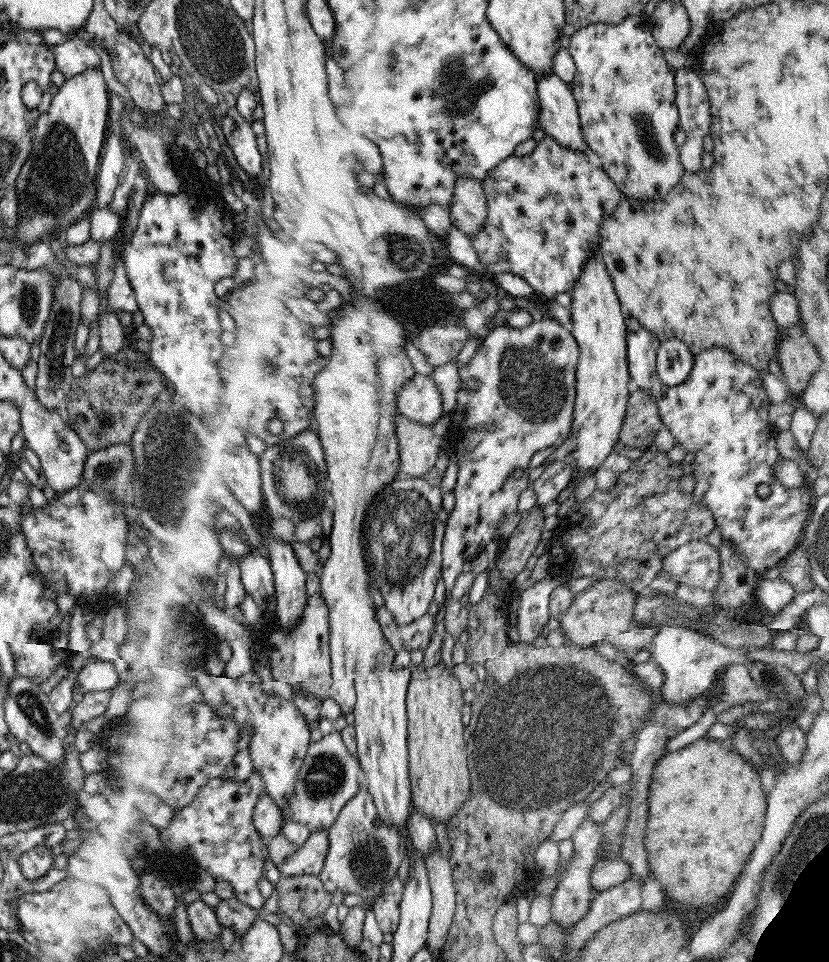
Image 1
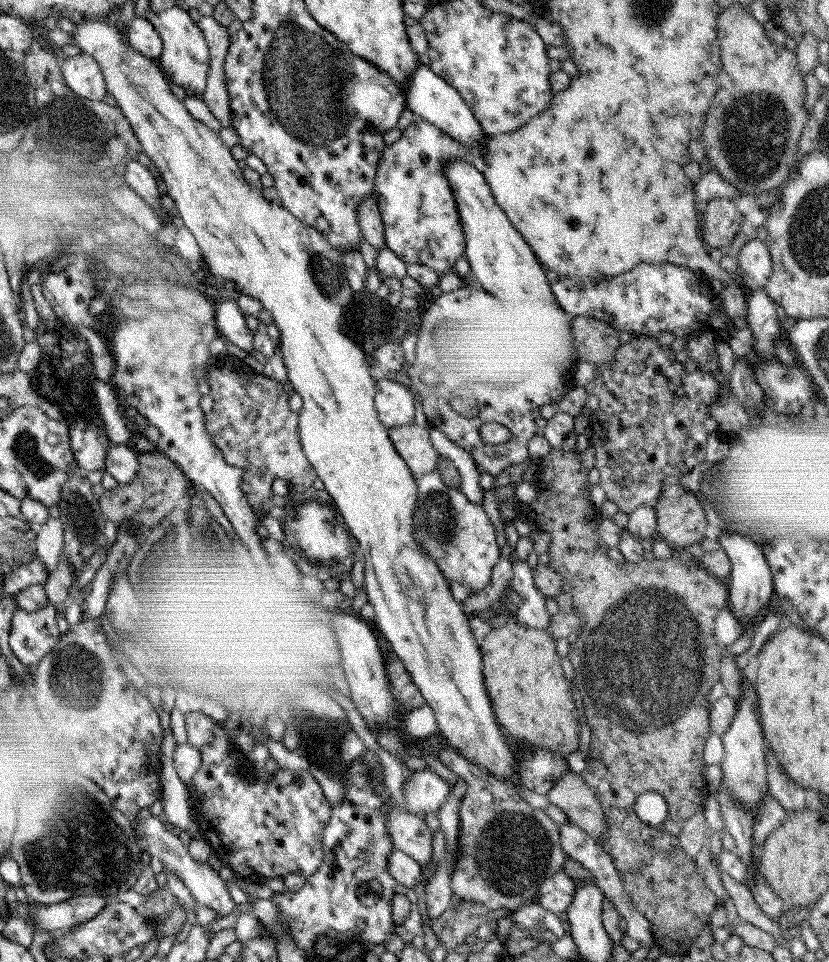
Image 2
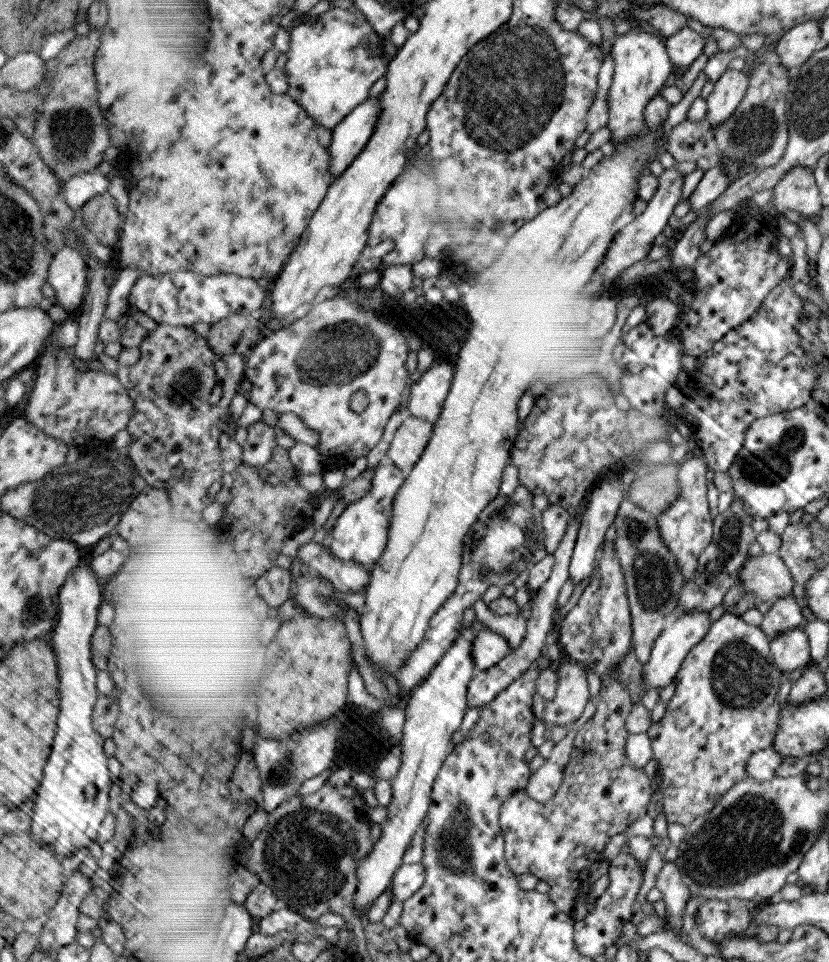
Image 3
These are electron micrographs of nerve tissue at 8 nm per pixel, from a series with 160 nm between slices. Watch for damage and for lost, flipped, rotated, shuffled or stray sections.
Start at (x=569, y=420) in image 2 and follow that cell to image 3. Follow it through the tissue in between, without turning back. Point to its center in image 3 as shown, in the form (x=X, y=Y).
(x=260, y=444)

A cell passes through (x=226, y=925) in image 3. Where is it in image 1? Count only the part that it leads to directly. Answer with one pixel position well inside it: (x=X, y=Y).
(x=416, y=906)

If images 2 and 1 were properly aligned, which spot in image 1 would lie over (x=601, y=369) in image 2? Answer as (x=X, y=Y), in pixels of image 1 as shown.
(x=630, y=449)

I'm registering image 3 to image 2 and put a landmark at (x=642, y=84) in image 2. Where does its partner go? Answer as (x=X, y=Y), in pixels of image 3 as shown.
(x=186, y=84)

